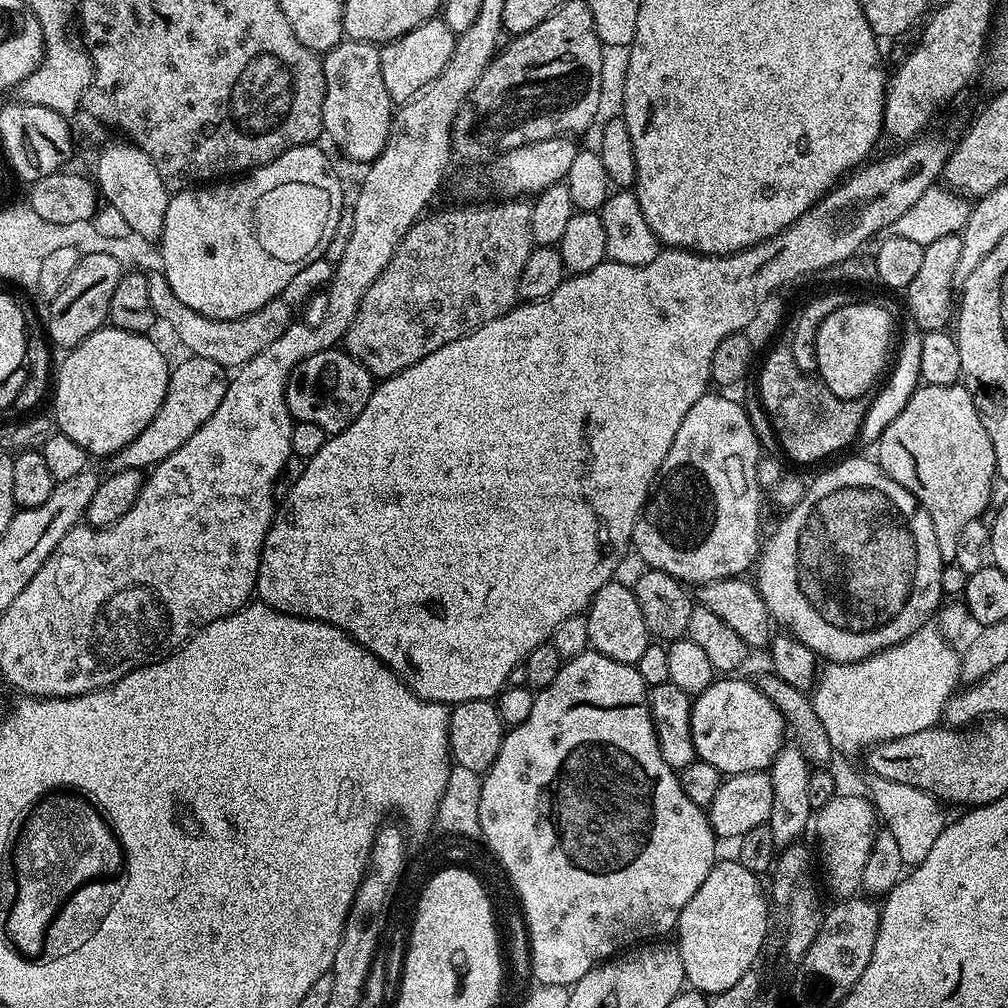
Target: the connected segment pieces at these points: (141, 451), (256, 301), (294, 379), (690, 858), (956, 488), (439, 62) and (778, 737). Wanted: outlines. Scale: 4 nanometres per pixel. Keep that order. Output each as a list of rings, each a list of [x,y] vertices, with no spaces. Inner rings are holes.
[[[191,354],[185,357],[177,368],[175,365],[168,373],[166,398],[152,424],[146,426],[146,430],[142,430],[142,434],[138,434],[134,442],[127,444],[118,453],[118,460],[121,460],[119,463],[123,467],[148,470],[161,464],[163,460],[170,458],[170,454],[174,454],[174,450],[178,450],[178,446],[182,446],[182,442],[186,442],[186,438],[193,436],[194,430],[198,430],[202,422],[206,422],[206,418],[214,414],[214,410],[218,410],[222,395],[222,370],[218,362],[210,362],[210,358],[198,358]]]
[[[303,144],[297,148],[286,150],[278,158],[274,158],[269,164],[263,164],[260,168],[254,168],[251,172],[241,175],[239,178],[229,179],[227,182],[212,182],[207,186],[185,188],[184,191],[169,195],[166,206],[166,222],[158,241],[158,247],[162,258],[165,260],[164,277],[170,282],[170,290],[178,294],[181,302],[186,302],[190,310],[198,310],[206,318],[215,320],[229,320],[230,318],[242,318],[262,306],[266,302],[283,297],[286,286],[298,270],[310,266],[310,262],[325,259],[330,238],[334,238],[334,229],[338,226],[338,218],[342,210],[345,189],[340,189],[340,180],[332,173],[332,164],[328,161],[326,153],[316,144]]]
[[[334,347],[303,360],[288,375],[288,388],[284,393],[293,421],[314,422],[322,426],[324,432],[335,434],[346,430],[346,426],[350,426],[350,422],[362,414],[366,402],[370,402],[373,387],[372,373],[367,372],[347,351]]]
[[[595,650],[563,661],[558,670],[558,678],[554,678],[550,686],[535,693],[530,718],[505,731],[498,758],[494,758],[488,771],[483,773],[481,800],[478,802],[480,836],[485,840],[487,849],[500,852],[503,862],[508,866],[506,873],[519,897],[519,906],[527,924],[528,942],[531,944],[531,975],[536,984],[577,984],[590,969],[621,950],[637,942],[663,937],[663,932],[671,933],[680,920],[686,902],[694,898],[694,890],[698,890],[698,886],[706,882],[706,874],[710,874],[710,870],[718,863],[718,837],[712,829],[712,823],[708,821],[707,811],[694,806],[694,802],[686,798],[686,790],[682,790],[677,769],[666,766],[666,758],[662,758],[662,750],[658,746],[652,715],[648,709],[648,689],[649,685],[645,684],[636,667],[614,662],[614,658],[606,658]]]
[[[960,382],[950,386],[921,383],[905,409],[886,427],[874,449],[880,469],[894,478],[894,482],[898,482],[898,486],[909,492],[924,507],[926,514],[930,514],[938,554],[944,561],[952,562],[960,552],[960,539],[964,531],[990,508],[992,484],[998,479],[990,434],[986,434],[986,426],[982,426],[980,412],[974,406],[968,389]]]
[[[433,18],[380,48],[382,82],[393,105],[399,106],[413,100],[426,85],[438,78],[438,74],[442,74],[442,70],[446,70],[446,62],[450,62],[450,54],[454,54],[456,37],[457,33],[446,26],[443,18]]]
[[[717,678],[701,696],[692,701],[692,737],[697,757],[710,762],[710,766],[728,776],[771,769],[776,755],[786,744],[786,725],[782,714],[753,681],[751,684],[748,680],[736,679],[740,678]]]

